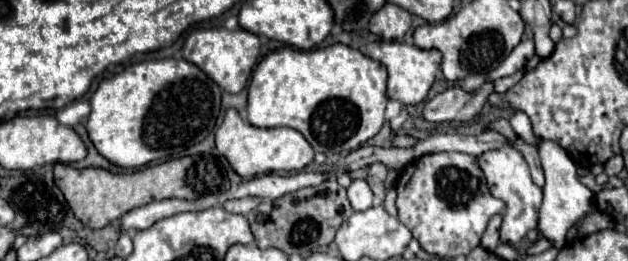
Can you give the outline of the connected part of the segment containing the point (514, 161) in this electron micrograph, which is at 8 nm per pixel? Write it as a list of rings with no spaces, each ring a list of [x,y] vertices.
[[[507,143],[501,149],[485,151],[483,155],[477,157],[477,163],[481,165],[487,177],[489,191],[507,203],[503,225],[501,225],[501,243],[519,243],[527,235],[527,231],[537,227],[537,215],[539,215],[537,205],[541,205],[541,197],[543,197],[541,189],[531,181],[529,165],[521,157],[521,153],[513,149],[511,143]]]

